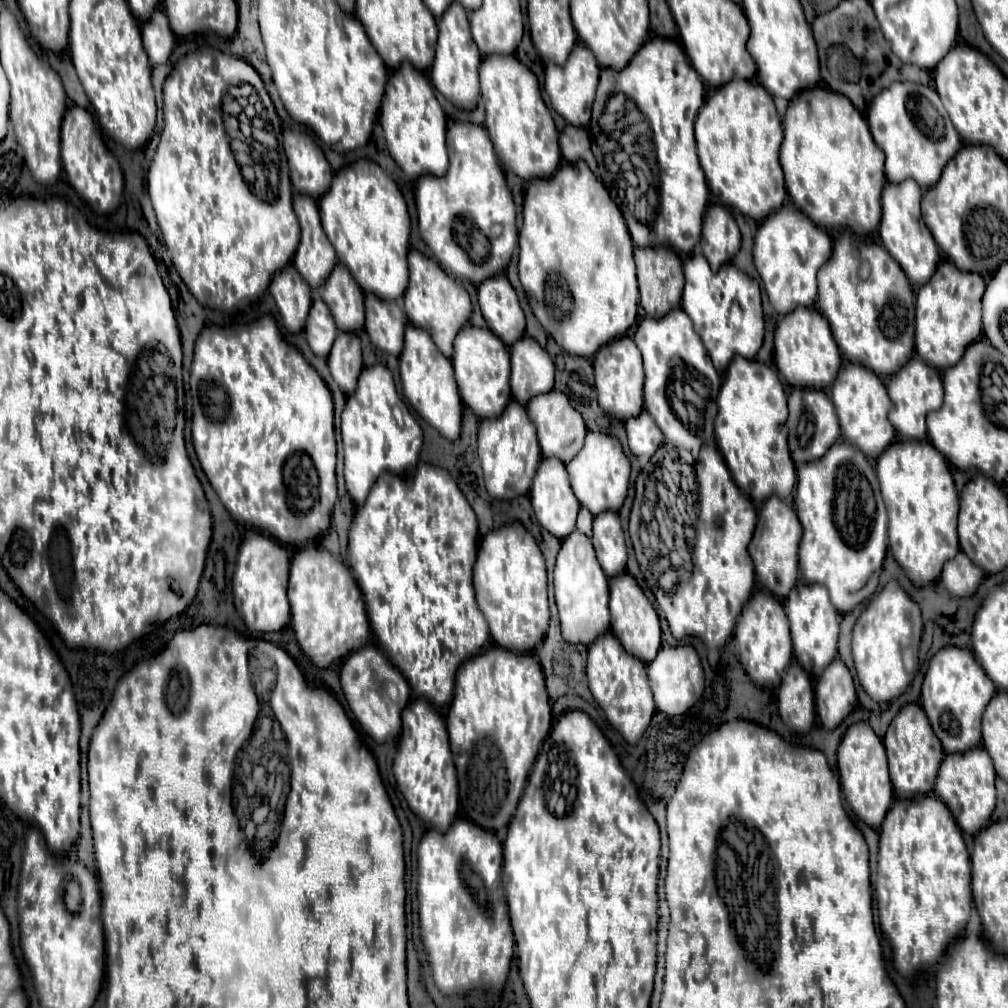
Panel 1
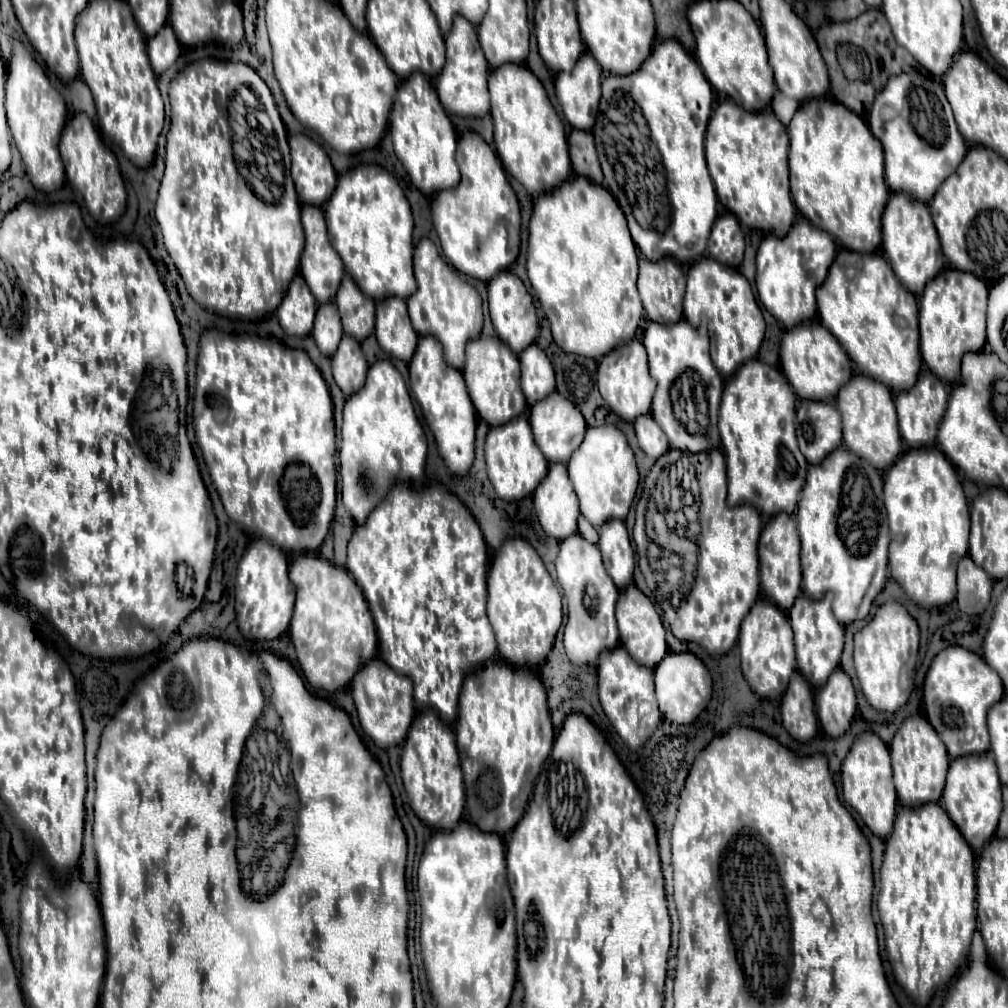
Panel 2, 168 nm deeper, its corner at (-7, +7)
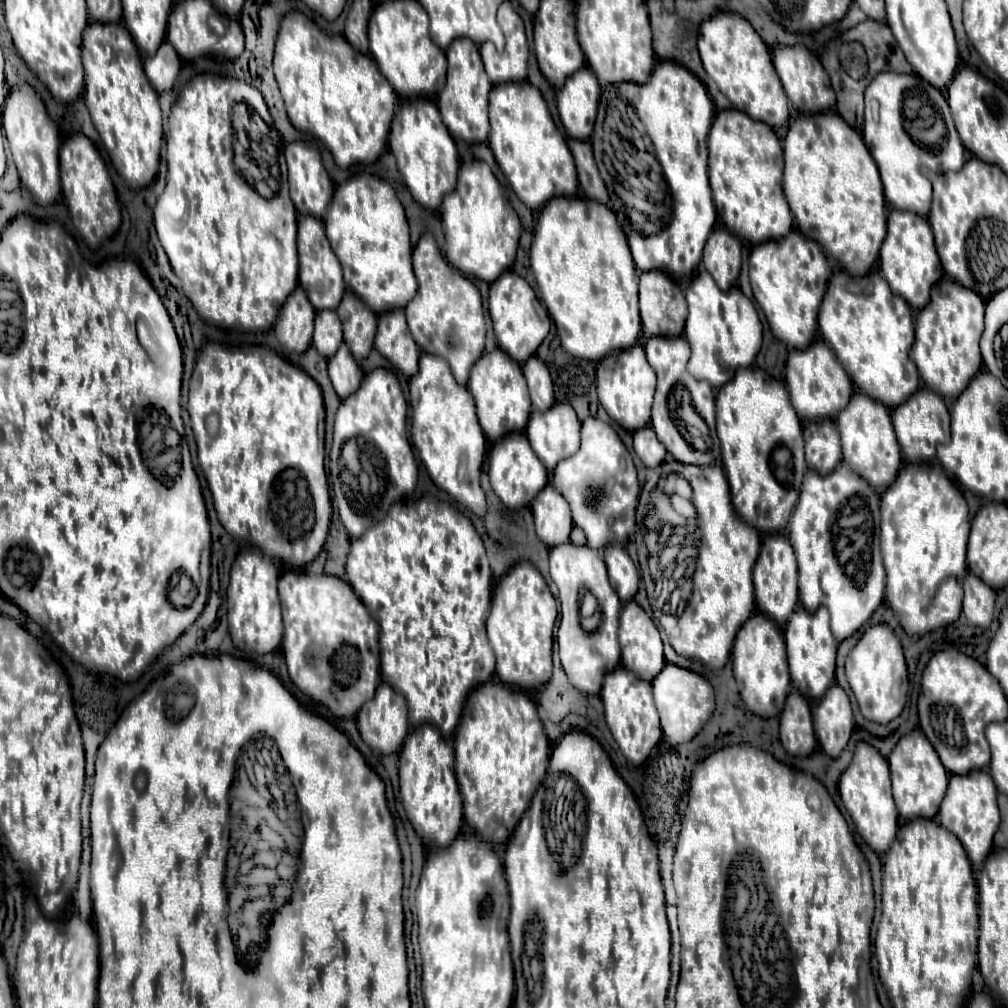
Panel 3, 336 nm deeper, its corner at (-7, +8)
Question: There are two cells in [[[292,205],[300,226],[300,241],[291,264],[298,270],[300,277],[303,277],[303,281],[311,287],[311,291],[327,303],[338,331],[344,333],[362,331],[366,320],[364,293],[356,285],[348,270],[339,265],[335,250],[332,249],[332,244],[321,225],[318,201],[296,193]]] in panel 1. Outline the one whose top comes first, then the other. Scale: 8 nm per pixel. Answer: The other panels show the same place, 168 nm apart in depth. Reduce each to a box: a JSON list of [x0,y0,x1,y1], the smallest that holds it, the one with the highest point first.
[[291,193,338,293],[316,264,366,333]]

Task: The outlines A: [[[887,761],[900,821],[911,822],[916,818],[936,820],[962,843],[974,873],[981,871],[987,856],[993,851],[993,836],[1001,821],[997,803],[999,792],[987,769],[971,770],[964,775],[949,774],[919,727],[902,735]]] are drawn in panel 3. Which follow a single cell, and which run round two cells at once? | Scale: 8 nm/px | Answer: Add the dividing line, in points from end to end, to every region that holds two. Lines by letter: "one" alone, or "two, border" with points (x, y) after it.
A: two, border (951, 775), (948, 778), (946, 789), (935, 817), (936, 819)

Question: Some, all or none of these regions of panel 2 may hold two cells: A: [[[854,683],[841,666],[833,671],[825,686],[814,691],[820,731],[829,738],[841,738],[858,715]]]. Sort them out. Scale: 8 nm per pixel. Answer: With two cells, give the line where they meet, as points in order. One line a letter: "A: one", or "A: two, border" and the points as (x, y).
A: one

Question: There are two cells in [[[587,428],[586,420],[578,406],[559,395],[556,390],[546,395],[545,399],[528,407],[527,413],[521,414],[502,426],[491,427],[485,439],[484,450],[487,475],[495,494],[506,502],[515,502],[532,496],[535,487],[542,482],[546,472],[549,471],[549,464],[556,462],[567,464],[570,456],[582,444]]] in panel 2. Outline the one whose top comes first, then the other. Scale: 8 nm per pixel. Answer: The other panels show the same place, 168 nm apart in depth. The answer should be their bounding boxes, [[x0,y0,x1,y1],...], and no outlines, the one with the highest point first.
[[527,390,588,464],[485,413,549,502]]

